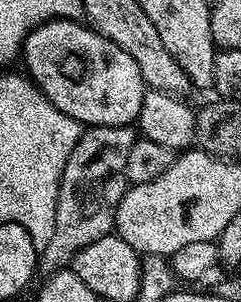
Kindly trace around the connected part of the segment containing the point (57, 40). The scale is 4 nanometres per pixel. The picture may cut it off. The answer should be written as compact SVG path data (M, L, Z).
M51 19L29 32L23 43L25 70L62 113L83 126L123 127L139 115L146 86L135 61L124 49L79 20Z

